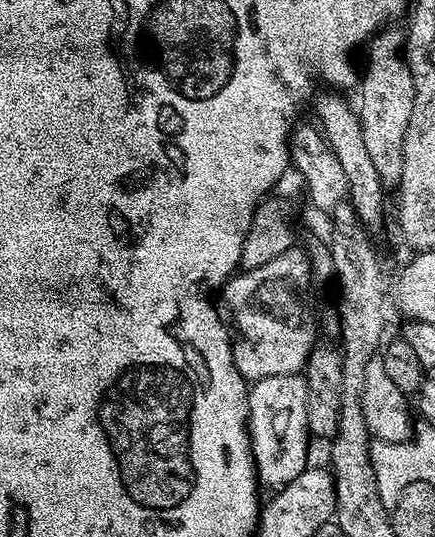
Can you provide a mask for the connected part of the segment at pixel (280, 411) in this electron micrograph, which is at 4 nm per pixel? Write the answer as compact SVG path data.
M302 374L261 377L250 384L247 392L247 433L251 436L251 452L255 458L255 474L264 488L283 487L297 473L308 467L307 459L307 380Z

